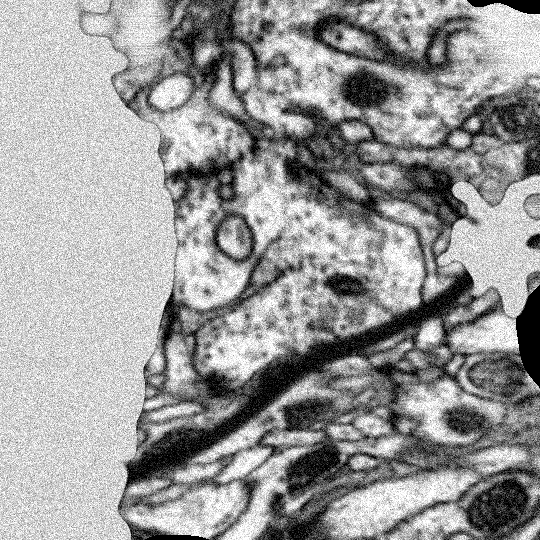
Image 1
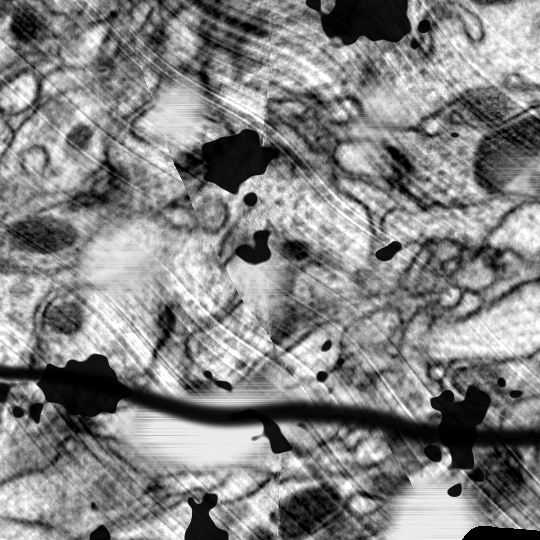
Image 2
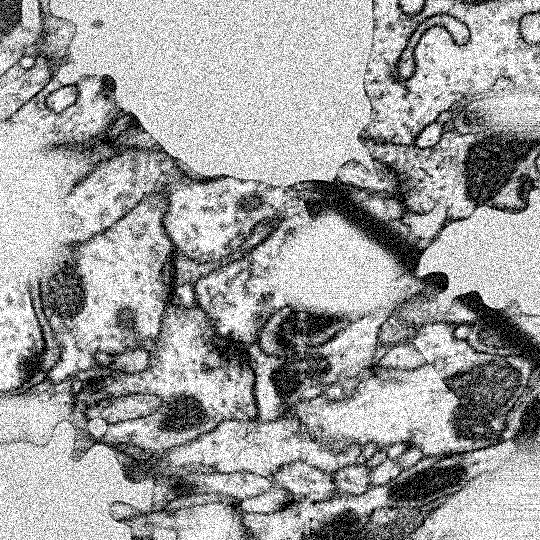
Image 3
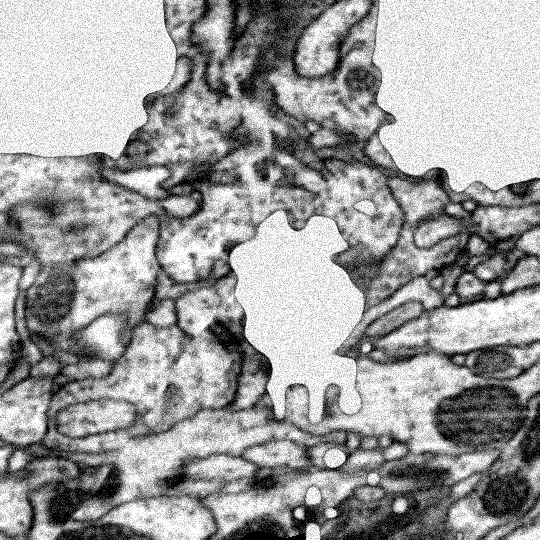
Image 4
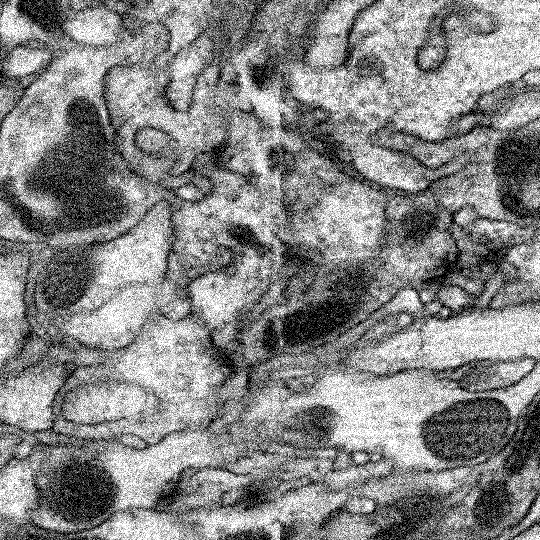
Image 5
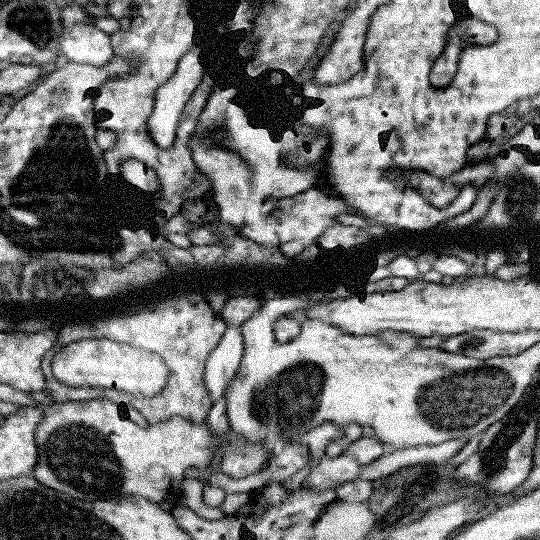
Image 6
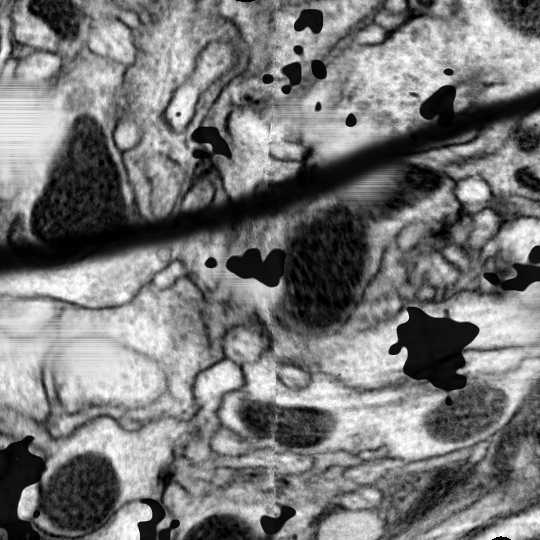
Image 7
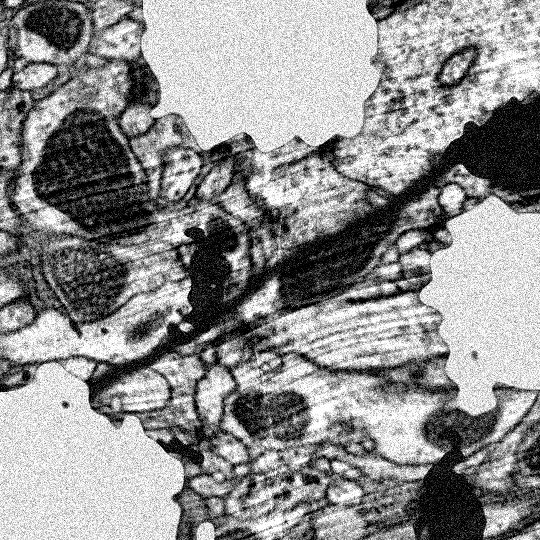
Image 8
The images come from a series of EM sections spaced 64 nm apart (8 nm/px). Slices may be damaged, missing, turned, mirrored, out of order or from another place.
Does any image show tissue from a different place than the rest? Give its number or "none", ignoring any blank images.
none

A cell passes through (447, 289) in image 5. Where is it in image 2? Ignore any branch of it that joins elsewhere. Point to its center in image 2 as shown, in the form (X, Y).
(452, 296)

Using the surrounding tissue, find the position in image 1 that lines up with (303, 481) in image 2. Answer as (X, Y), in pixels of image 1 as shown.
(305, 446)

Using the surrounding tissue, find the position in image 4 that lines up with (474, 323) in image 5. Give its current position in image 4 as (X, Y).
(484, 310)

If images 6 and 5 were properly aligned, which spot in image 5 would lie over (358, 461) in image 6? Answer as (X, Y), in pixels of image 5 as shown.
(364, 479)

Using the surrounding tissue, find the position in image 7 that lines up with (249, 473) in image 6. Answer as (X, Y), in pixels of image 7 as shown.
(242, 455)

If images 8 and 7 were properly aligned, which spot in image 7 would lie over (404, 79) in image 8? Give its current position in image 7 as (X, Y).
(397, 105)

